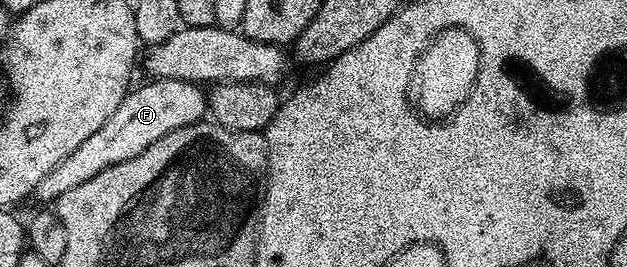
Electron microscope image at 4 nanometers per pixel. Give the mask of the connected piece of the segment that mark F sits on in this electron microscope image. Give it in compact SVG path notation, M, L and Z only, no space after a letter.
M151 79L148 85L140 89L132 88L124 97L123 102L113 111L109 119L73 155L61 159L49 175L45 175L43 182L39 184L38 196L54 199L60 193L69 191L81 183L88 181L109 165L116 165L125 159L133 159L133 155L139 155L157 139L169 135L169 131L198 125L209 113L209 97L203 94L198 84L193 81L178 81L177 79Z

